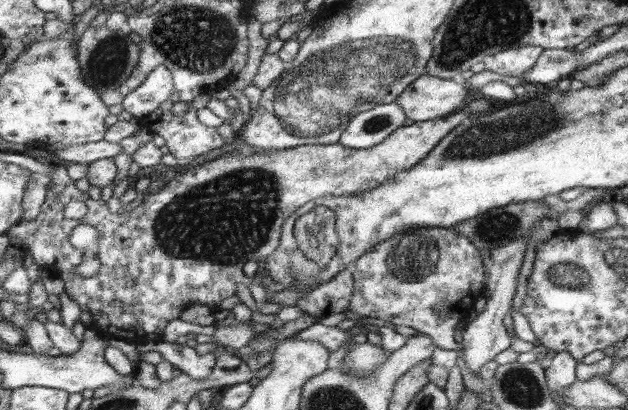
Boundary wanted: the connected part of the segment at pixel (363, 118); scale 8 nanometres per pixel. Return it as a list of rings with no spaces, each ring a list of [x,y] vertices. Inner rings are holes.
[[[394,101],[358,112],[350,119],[339,142],[346,148],[365,149],[380,144],[400,126],[406,126],[404,123],[408,116],[404,114],[402,106]]]

